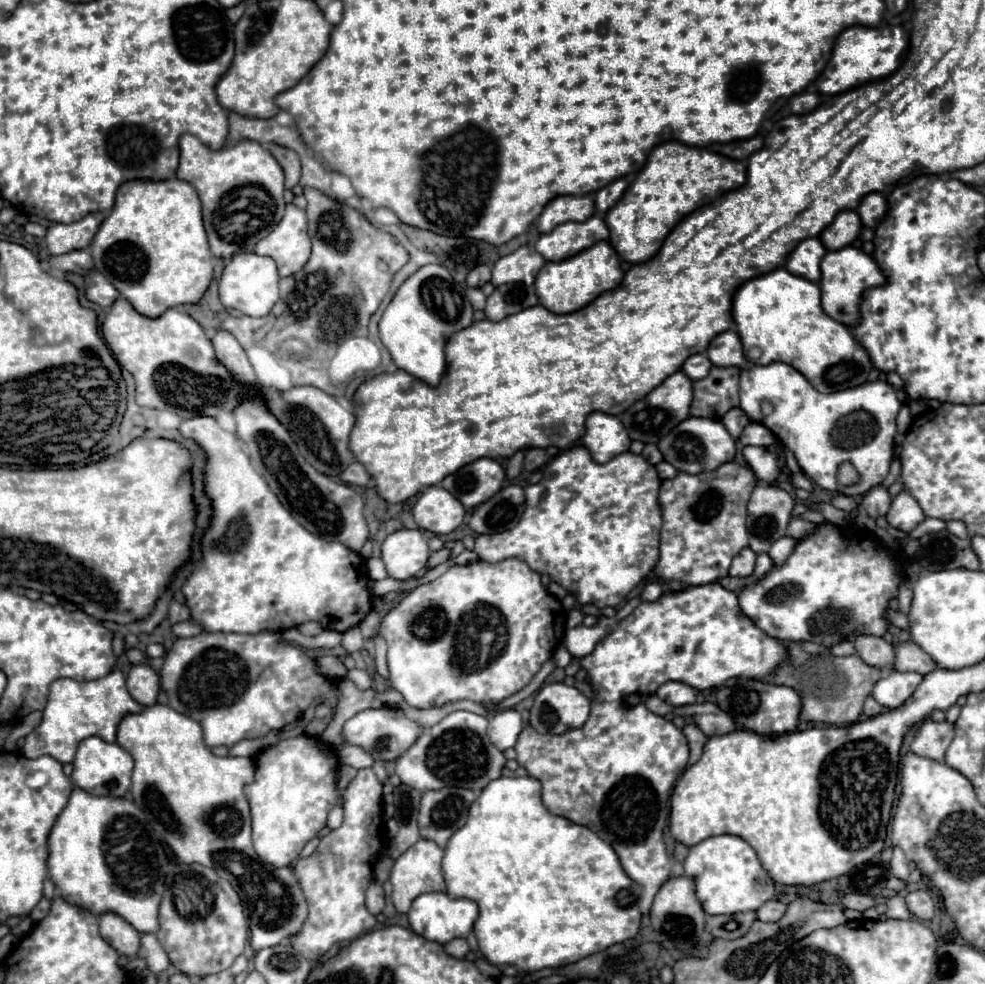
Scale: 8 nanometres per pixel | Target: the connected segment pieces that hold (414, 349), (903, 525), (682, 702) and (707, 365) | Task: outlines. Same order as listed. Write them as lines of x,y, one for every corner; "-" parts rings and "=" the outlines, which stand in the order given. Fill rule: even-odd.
429,264
429,266
423,266
421,270
417,270
411,278
407,278
403,282
403,286
397,290
395,298
391,300
391,304
387,306
387,310
381,316
379,336
399,370
409,372
415,378
421,378
429,386
437,386
437,382
441,382
441,374
445,374
445,342
455,332
469,328
473,324
473,320
475,320
473,306
465,294
465,286
457,284
445,266
=
901,490
893,498
893,504
887,512
887,520
895,528
899,528
903,532
911,532
919,522
925,520
925,514
923,514
921,506
917,504
917,500
907,490
=
665,682
657,690
657,696
671,706
687,706
687,704
695,704
697,690
683,682
=
707,354
689,356
687,362
683,364
683,372
685,372
691,380
701,380
701,378
705,378
705,374
709,374
711,368
713,368
713,364
709,362
709,356
707,356

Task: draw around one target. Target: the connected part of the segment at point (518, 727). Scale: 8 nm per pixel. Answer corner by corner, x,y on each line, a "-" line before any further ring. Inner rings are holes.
499,710
489,718
489,728
487,734
491,742
503,752
507,748
513,748
519,734
523,730
521,714
515,710

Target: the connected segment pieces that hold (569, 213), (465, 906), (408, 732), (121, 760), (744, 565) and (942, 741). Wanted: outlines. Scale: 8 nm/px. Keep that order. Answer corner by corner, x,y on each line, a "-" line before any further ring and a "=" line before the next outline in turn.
559,196
549,206
545,206
543,214
537,220
537,230
541,234
551,232
555,226
575,220
583,222
597,212
593,196
=
431,892
431,894
421,894
413,900
413,906
407,918
415,934
421,934
423,938
429,938
439,944
447,944
455,938
465,938
471,932
473,922
477,918
477,904
467,898
453,900
443,892
=
381,708
381,710
363,710
349,718
343,726
343,744
355,744
367,750
375,760
395,760
403,754
421,734
421,728
403,716
401,710
=
91,736
79,744
79,750
73,762
71,780
73,780
73,786
81,786
81,790
89,790
89,794
121,798
127,794
131,786
131,772
133,772
133,758
129,756
129,752
121,750
121,746
117,744
109,744
101,740
99,736
=
743,548
733,558
729,576
733,576
733,578
749,578
753,574
753,570
755,570
755,560
757,560
757,554
751,548
=
927,720
919,726
917,736
911,744
911,750
917,756
941,762
945,758
945,752
951,740
953,740
953,726
949,722
937,724
933,720

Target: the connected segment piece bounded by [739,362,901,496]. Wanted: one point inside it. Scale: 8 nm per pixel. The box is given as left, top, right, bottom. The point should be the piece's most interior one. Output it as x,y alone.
857,425

